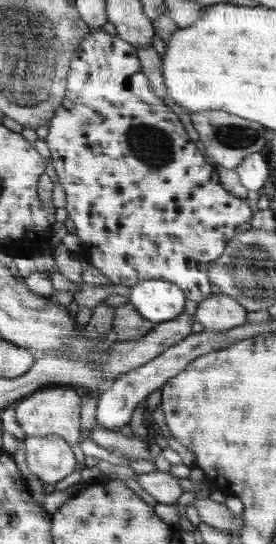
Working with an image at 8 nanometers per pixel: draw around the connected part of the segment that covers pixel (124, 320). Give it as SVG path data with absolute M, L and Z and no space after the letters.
M129 302L114 309L113 330L117 341L134 341L145 336L154 323L143 318Z

